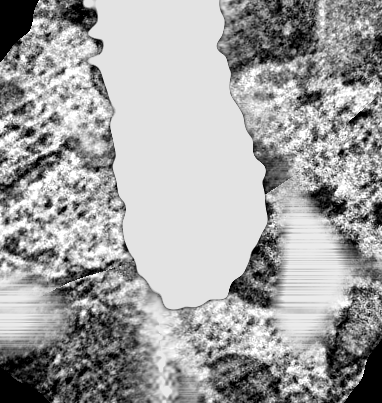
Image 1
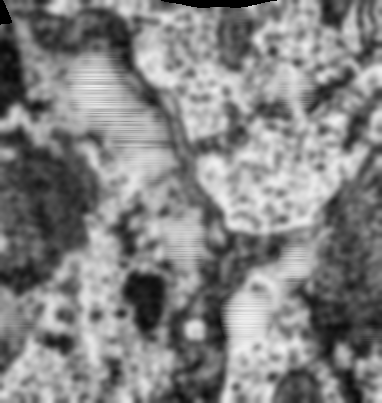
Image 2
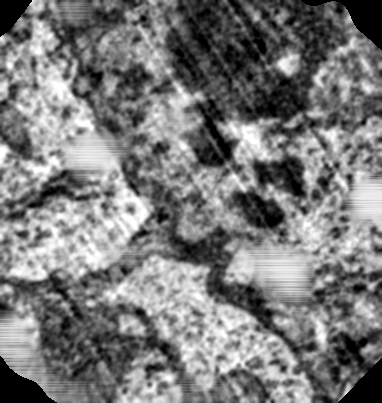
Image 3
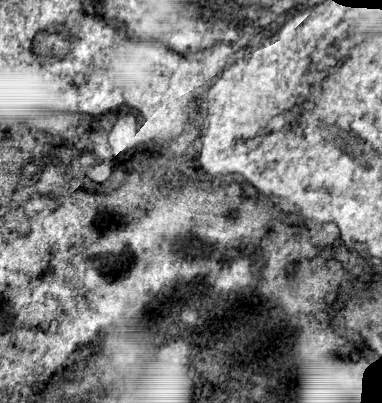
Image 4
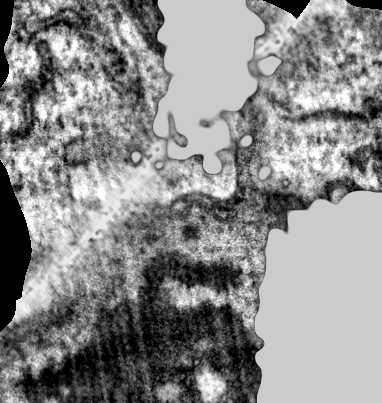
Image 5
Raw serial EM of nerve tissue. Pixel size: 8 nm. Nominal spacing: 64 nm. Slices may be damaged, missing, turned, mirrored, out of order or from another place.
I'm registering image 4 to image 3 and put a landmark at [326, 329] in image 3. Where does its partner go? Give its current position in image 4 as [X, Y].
[19, 141]

